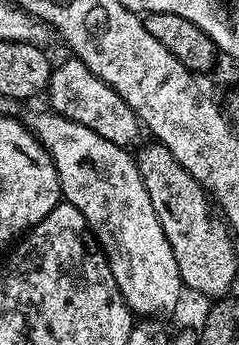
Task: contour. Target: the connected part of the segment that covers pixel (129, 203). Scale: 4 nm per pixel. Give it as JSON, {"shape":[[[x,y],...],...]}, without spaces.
{"shape":[[[43,109],[34,120],[29,120],[28,126],[56,165],[62,199],[76,205],[76,209],[84,213],[90,230],[98,240],[98,246],[102,248],[110,263],[112,277],[116,277],[116,285],[131,312],[138,317],[170,313],[183,289],[180,269],[176,269],[176,256],[172,253],[172,245],[168,245],[164,229],[160,229],[156,209],[152,209],[152,200],[148,198],[148,189],[144,189],[135,156],[129,155],[131,152],[125,147],[112,141],[104,141],[100,133],[92,133],[92,129],[76,125],[76,121],[68,121],[49,109]]]}

